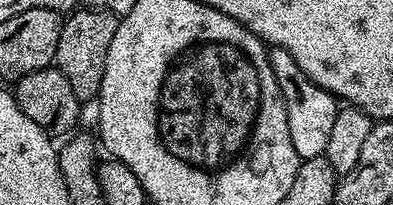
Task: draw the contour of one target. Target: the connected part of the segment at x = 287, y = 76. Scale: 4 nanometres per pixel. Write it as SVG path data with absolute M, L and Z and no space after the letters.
M272 48L267 54L273 67L273 75L277 79L277 87L283 96L285 111L289 119L289 139L293 139L293 147L300 159L322 157L329 147L329 135L333 132L333 122L337 119L340 102L332 93L317 87L301 67L293 60L293 55L284 49Z

